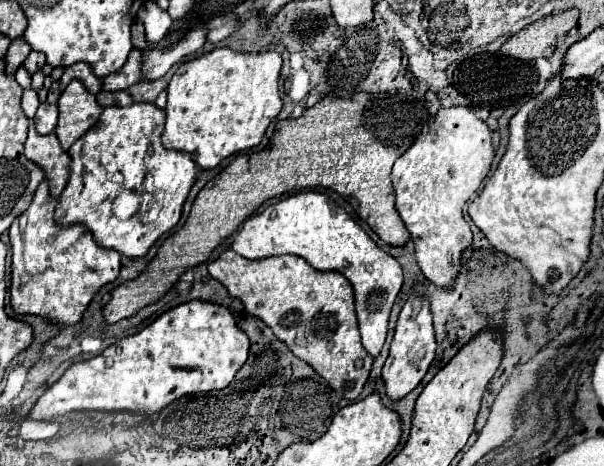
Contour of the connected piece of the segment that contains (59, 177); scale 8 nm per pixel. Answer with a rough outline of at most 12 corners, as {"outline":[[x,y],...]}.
{"outline":[[30,120],[26,158],[44,170],[50,196],[68,182],[70,156]]}

